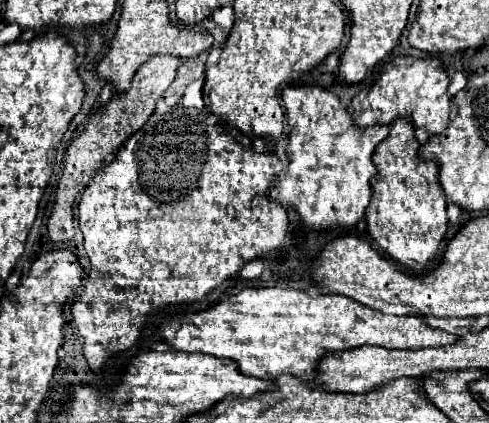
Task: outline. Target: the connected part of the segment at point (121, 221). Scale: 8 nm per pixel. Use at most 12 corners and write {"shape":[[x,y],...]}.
{"shape":[[167,107],[79,201],[93,371],[283,243],[277,155]]}

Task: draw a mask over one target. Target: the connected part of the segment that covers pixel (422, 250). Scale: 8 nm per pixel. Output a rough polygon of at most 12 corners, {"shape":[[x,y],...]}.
{"shape":[[405,117],[373,153],[367,231],[421,271],[447,231],[435,161]]}

